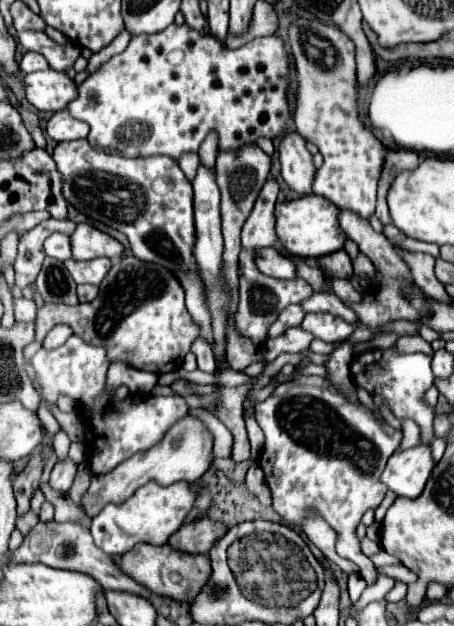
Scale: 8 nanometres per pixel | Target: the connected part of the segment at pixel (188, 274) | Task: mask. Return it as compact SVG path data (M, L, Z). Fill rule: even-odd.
M88 139L58 143L52 159L62 175L62 193L72 207L124 233L134 257L152 261L174 273L186 293L186 309L200 327L200 339L214 349L212 315L208 311L200 267L194 259L196 227L192 219L192 187L178 163L166 155L132 159L120 153L96 151Z

